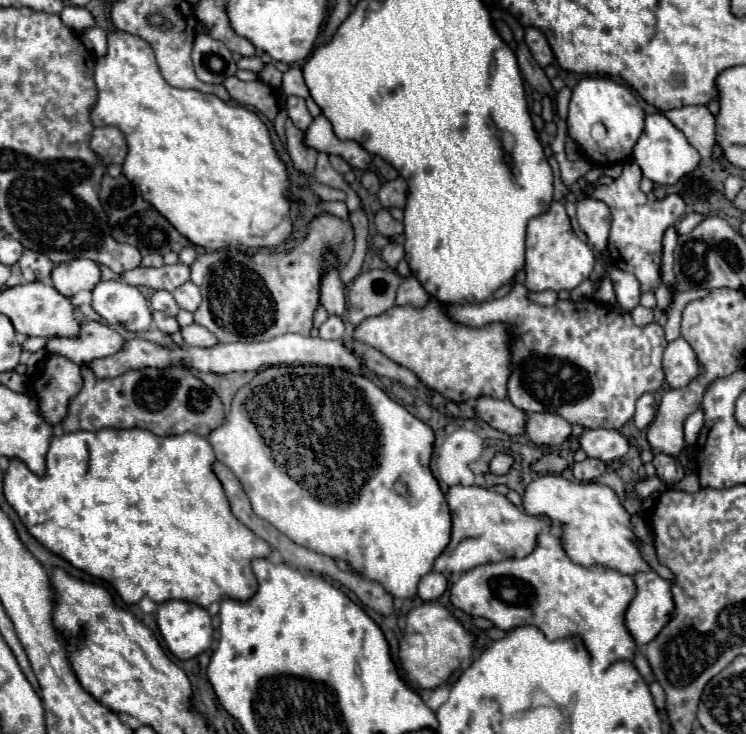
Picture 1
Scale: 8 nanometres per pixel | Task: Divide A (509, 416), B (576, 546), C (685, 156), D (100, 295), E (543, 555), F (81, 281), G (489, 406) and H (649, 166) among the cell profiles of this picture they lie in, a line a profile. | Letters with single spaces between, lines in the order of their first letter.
A G
B
C H
D
E
F

